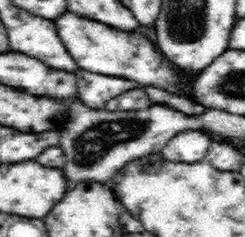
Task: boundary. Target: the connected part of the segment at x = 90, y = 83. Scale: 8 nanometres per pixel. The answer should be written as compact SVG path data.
M78 71L76 79L80 101L94 110L105 110L110 99L118 97L126 89L136 89L136 83L128 83L126 79L96 75L90 71Z

